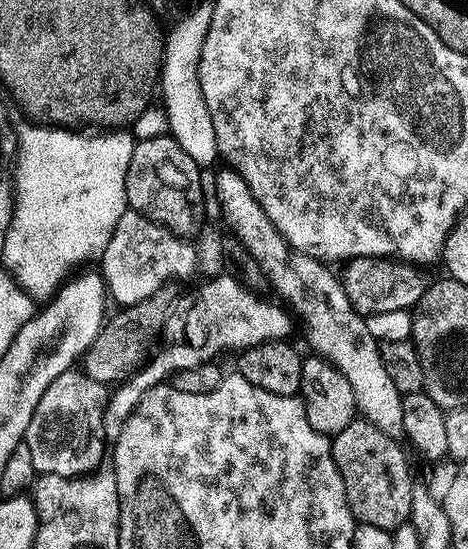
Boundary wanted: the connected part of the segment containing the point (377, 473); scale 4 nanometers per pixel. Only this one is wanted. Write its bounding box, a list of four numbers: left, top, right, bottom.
[331,416,411,532]

